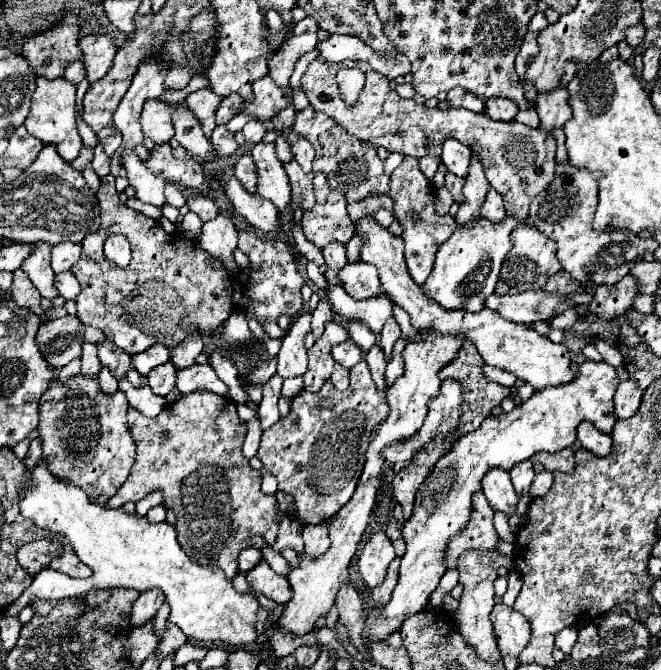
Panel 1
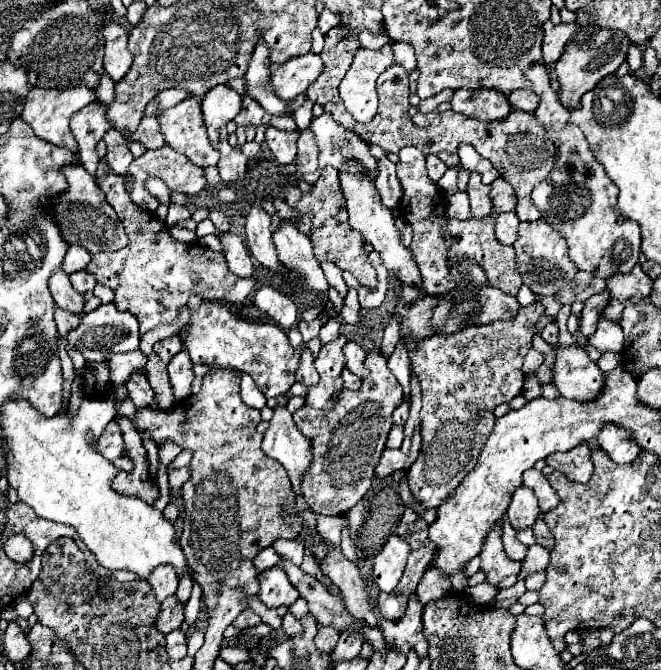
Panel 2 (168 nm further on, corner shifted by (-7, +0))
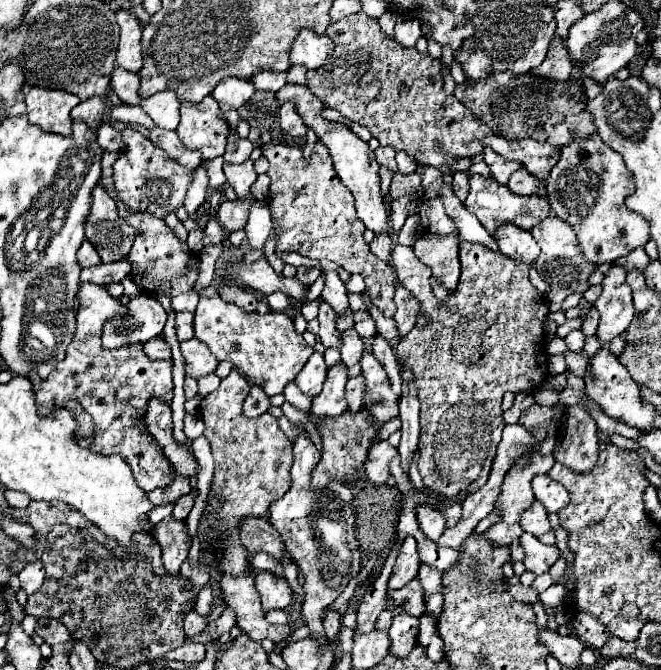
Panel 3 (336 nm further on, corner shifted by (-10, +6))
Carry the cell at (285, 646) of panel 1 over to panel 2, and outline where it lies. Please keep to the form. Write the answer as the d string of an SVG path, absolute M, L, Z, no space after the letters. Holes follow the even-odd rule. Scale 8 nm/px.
M287 613L287 615L283 617L283 631L285 631L285 635L291 639L291 637L301 635L301 633L303 633L303 627L301 627L299 619L295 619L291 613Z

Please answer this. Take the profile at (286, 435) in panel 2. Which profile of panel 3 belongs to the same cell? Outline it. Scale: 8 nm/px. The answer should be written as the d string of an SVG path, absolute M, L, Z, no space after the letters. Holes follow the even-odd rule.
M304 433L296 439L292 445L294 463L290 469L292 487L290 491L270 505L268 521L272 527L280 533L280 539L284 541L292 561L304 575L304 617L310 625L312 637L318 641L324 639L324 627L322 627L322 615L326 613L328 605L344 591L344 587L358 575L360 571L360 549L358 541L354 537L354 517L342 517L342 499L338 495L328 491L316 491L310 487L312 471L318 465L318 449L310 441L310 437Z

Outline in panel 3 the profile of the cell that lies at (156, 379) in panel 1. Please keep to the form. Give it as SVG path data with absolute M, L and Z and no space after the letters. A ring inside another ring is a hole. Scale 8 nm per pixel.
M192 337L188 341L182 341L180 349L182 349L184 361L186 361L186 375L190 375L194 379L200 379L204 375L214 373L216 367L218 367L218 363L220 363L210 353L208 345L202 343L202 341L196 341L196 337Z

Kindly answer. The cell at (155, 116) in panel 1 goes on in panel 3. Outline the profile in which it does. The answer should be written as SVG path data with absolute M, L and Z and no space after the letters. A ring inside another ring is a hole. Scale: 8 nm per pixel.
M204 97L198 105L180 105L182 121L178 125L178 137L188 149L198 149L202 157L214 159L224 155L228 123L222 119L214 97Z

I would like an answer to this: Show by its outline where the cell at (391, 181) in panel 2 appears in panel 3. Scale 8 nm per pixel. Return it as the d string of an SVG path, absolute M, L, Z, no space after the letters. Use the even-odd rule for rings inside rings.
M378 147L374 153L376 153L376 161L378 161L380 165L388 167L392 173L398 169L398 167L396 167L396 161L394 161L394 155L396 155L394 149L390 149L390 147Z

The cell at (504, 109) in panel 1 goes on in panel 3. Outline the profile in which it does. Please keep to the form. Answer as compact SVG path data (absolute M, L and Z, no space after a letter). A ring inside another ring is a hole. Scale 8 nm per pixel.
M554 35L550 47L548 47L548 55L546 59L542 61L540 67L532 69L534 75L540 75L540 77L548 77L548 79L556 79L556 81L566 81L570 77L570 71L572 71L572 59L570 59L570 53L564 45L564 41Z

